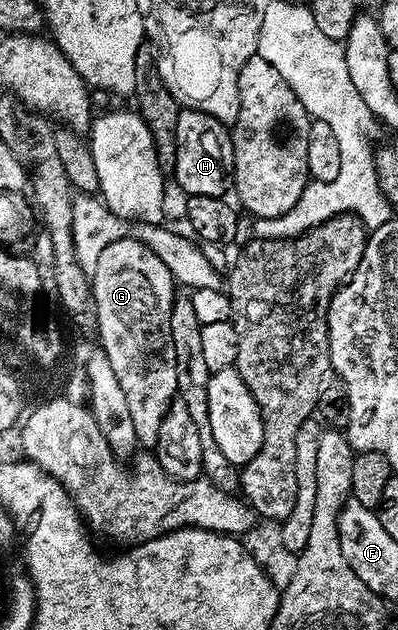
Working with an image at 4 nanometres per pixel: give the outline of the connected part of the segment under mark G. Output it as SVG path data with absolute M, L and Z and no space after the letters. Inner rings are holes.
M123 239L106 245L90 278L94 301L97 303L99 346L110 361L110 369L114 369L114 374L118 377L118 385L122 385L122 393L126 393L137 440L143 446L144 443L148 446L145 448L155 448L159 426L167 415L168 407L178 395L178 369L174 361L174 341L170 339L170 313L178 294L177 284L159 256L136 239Z

